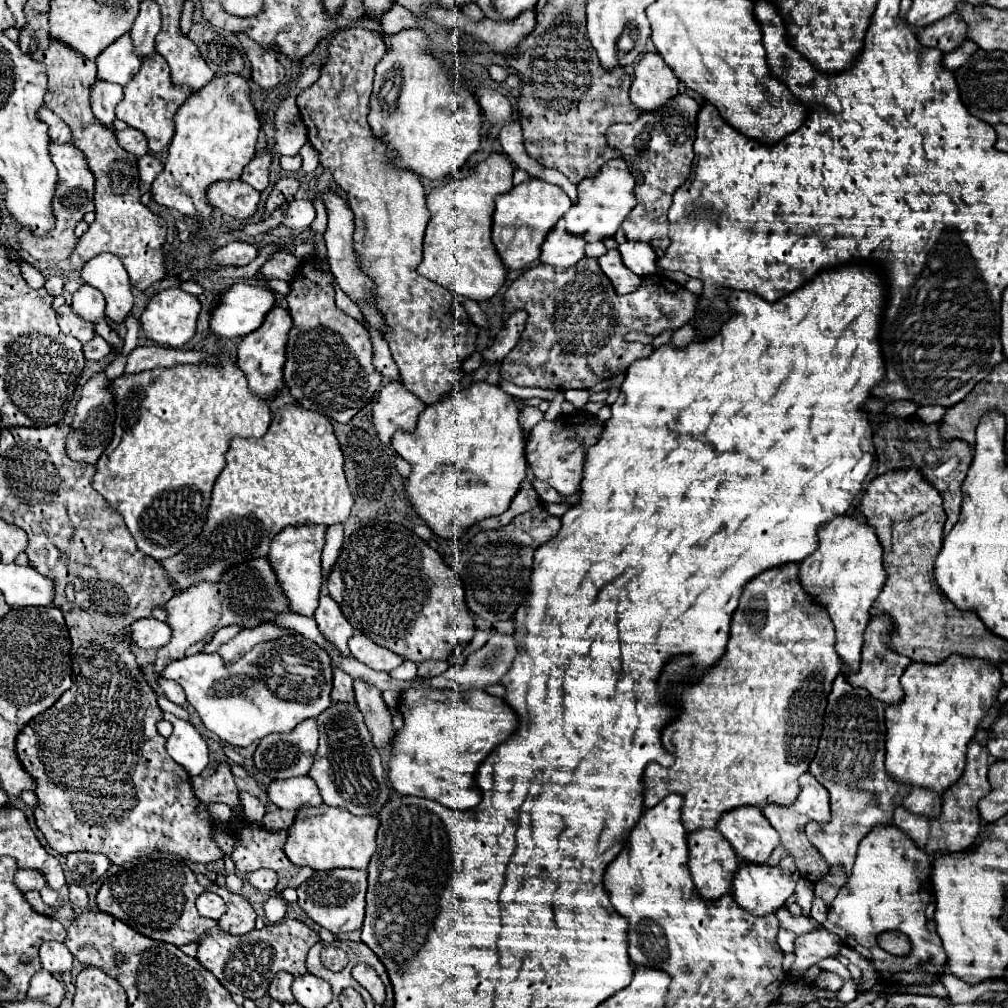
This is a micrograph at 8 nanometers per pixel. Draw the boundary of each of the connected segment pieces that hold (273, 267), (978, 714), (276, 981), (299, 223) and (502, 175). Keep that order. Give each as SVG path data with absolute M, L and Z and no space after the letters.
M281 251L281 253L273 255L273 257L261 267L261 273L263 273L265 279L283 279L283 281L289 281L289 283L291 283L299 267L301 267L301 263L299 263L293 255Z
M951 655L947 661L943 661L939 665L911 663L905 669L905 675L901 677L901 687L905 693L903 703L889 705L885 709L885 727L887 727L885 771L887 771L887 775L891 775L891 779L895 783L923 787L923 789L943 795L953 783L959 781L959 777L965 769L967 745L975 737L981 719L987 715L993 701L997 699L997 693L1003 687L1001 673L989 661Z
M277 973L277 977L273 977L273 981L269 985L269 995L281 1003L293 1003L291 983L293 983L291 973Z
M291 201L285 213L285 225L293 229L305 229L315 219L315 207L311 201Z
M493 153L477 169L461 179L433 189L427 195L431 213L423 237L423 261L417 269L429 281L447 287L451 293L471 301L491 299L507 279L507 269L491 241L491 217L495 197L513 187L513 167L509 157Z

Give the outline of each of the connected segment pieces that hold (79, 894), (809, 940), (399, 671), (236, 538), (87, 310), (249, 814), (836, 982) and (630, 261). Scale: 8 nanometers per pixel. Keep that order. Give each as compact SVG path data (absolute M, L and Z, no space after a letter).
M69 883L69 901L79 907L79 909L85 909L87 907L87 891L81 887L81 885L75 885L75 883Z
M827 929L799 935L795 941L795 965L791 969L793 977L801 977L811 965L825 957L835 957L841 949L841 939Z
M403 661L397 669L391 671L393 679L403 679L403 681L413 681L417 677L417 665L413 661Z
M285 405L273 415L271 425L261 439L237 437L229 441L225 461L225 469L219 473L211 493L211 505L207 511L203 531L193 539L191 545L187 545L187 549L181 549L177 555L157 561L165 569L169 581L175 585L175 591L185 591L189 589L189 585L195 585L197 581L217 583L229 567L257 557L265 557L273 537L285 527L331 527L335 523L345 523L351 513L353 497L343 473L345 459L333 433L331 421L321 413L303 409L301 405Z
M81 285L75 293L73 293L73 303L71 303L73 311L77 311L85 321L97 321L105 317L105 299L103 295L91 287L91 285Z
M241 793L241 805L245 811L245 819L259 823L263 819L263 803L249 793Z
M819 973L819 989L827 989L827 991L839 991L843 987L843 979L837 973Z
M627 241L627 243L619 245L617 251L621 253L625 267L629 267L635 275L645 277L645 275L657 273L657 255L651 245Z

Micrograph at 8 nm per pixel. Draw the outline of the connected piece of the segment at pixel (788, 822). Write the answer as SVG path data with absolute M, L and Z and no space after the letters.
M803 773L799 779L801 795L791 807L781 809L779 805L765 805L763 815L779 833L803 831L809 821L825 823L831 817L829 809L829 793L825 787L811 775Z

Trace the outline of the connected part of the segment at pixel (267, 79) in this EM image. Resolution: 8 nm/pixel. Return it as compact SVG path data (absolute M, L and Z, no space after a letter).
M237 33L237 37L239 37L239 41L241 41L251 65L253 65L253 77L251 79L263 89L275 87L285 77L285 69L277 61L277 53L263 49L255 41L251 41L245 33Z

